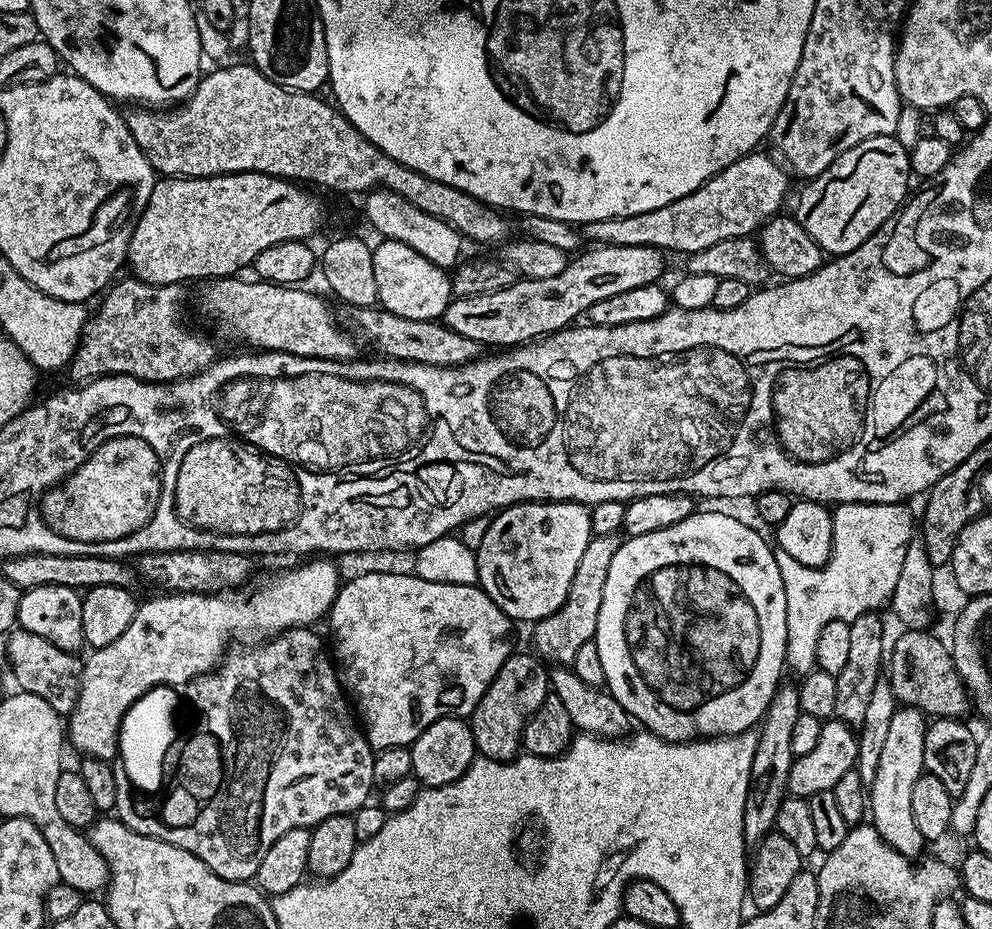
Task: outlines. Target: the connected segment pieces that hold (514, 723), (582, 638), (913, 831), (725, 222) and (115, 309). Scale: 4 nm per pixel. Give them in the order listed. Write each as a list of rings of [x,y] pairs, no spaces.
[[[513,654],[506,658],[502,670],[490,682],[486,694],[470,717],[472,737],[477,753],[485,760],[514,760],[521,751],[520,739],[526,722],[550,694],[549,669],[535,655]]]
[[[616,534],[612,536],[593,536],[586,546],[586,551],[582,553],[582,559],[578,561],[578,570],[574,570],[574,582],[570,582],[566,602],[562,602],[562,606],[558,606],[558,610],[554,610],[554,614],[537,620],[531,625],[532,644],[536,647],[534,652],[541,661],[552,666],[571,666],[580,647],[594,639],[598,626],[598,614],[602,610],[602,594],[606,594],[606,574],[610,570],[610,562],[614,562],[614,554],[618,554],[621,543],[621,537]]]
[[[897,707],[878,761],[878,774],[874,774],[874,782],[868,792],[872,827],[878,830],[878,834],[898,854],[909,858],[919,857],[919,852],[926,847],[922,830],[918,830],[918,822],[914,822],[914,809],[910,797],[914,791],[914,782],[918,782],[918,778],[925,775],[924,735],[927,729],[926,717],[919,708]]]
[[[757,150],[738,158],[738,162],[726,166],[726,170],[698,186],[698,190],[686,194],[686,198],[678,198],[658,210],[646,210],[646,214],[630,214],[613,220],[595,220],[583,225],[583,239],[600,246],[650,246],[669,253],[691,254],[706,250],[706,246],[714,246],[714,242],[722,242],[726,238],[751,237],[783,209],[780,207],[788,196],[789,173],[779,159],[769,156],[764,150]]]
[[[127,278],[128,280],[117,279],[103,293],[102,299],[104,301],[100,304],[100,309],[93,311],[85,322],[84,329],[81,332],[80,344],[77,346],[75,354],[71,363],[68,364],[66,372],[73,376],[73,381],[87,382],[96,379],[97,376],[133,376],[139,380],[145,380],[151,384],[172,384],[175,380],[185,380],[187,376],[197,376],[202,370],[206,370],[210,365],[215,364],[218,359],[216,348],[204,336],[199,336],[196,332],[191,332],[190,329],[184,325],[184,288],[179,284],[147,284],[135,278]]]

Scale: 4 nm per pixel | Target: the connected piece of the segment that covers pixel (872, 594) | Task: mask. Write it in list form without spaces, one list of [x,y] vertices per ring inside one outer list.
[[[907,503],[899,504],[857,504],[854,510],[840,510],[834,516],[834,562],[822,568],[802,566],[798,558],[784,562],[782,586],[788,589],[786,598],[786,630],[788,631],[789,669],[797,668],[797,673],[811,672],[816,668],[816,647],[822,626],[839,620],[852,621],[864,612],[874,612],[891,601],[894,586],[898,586],[898,574],[902,574],[902,562],[906,559],[908,545],[914,539],[914,516]]]

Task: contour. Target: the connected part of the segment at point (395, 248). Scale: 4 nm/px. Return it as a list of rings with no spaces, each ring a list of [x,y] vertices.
[[[381,239],[372,250],[374,258],[374,278],[378,285],[378,304],[385,308],[390,314],[399,314],[402,318],[418,318],[419,320],[440,320],[443,317],[448,305],[452,303],[452,281],[449,273],[445,269],[434,266],[418,250],[410,250],[410,246],[405,246],[402,242]]]

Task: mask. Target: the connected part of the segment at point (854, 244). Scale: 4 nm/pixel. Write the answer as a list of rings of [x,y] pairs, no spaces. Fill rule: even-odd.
[[[875,136],[866,138],[866,142],[858,142],[858,146],[846,150],[846,154],[839,156],[825,172],[805,183],[808,185],[796,204],[794,218],[825,253],[832,252],[828,254],[837,257],[858,250],[858,246],[862,246],[866,238],[874,235],[891,216],[896,215],[905,203],[910,181],[908,154],[909,149],[904,148],[895,136]]]

